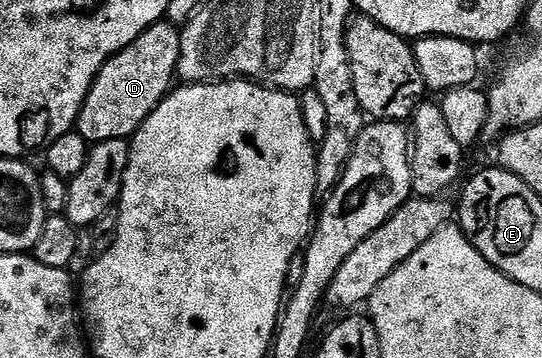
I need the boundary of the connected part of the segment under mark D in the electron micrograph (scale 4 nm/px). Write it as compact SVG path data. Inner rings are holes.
M163 19L148 27L135 41L128 43L128 47L109 57L84 99L76 132L91 143L133 138L148 115L152 115L154 108L171 92L178 72L181 42L179 26Z

